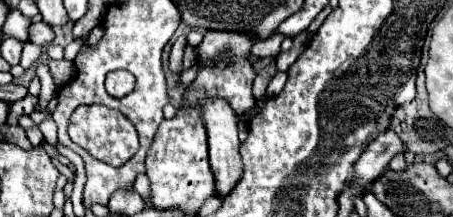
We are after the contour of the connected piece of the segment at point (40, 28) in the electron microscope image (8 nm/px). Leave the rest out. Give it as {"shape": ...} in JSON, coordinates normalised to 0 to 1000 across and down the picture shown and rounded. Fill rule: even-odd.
{"shape":[[[88,97],[88,106],[71,106],[66,115],[66,189],[79,207],[106,207],[119,180],[119,143],[106,106]]]}

